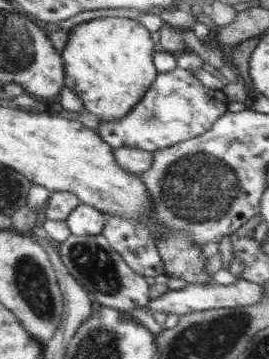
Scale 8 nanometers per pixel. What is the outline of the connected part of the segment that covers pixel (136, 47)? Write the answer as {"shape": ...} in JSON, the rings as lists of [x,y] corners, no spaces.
{"shape":[[[102,17],[82,22],[68,31],[66,47],[62,49],[64,86],[70,88],[82,99],[86,113],[92,113],[98,121],[118,121],[132,111],[132,107],[144,97],[154,78],[159,74],[153,63],[156,45],[150,38],[150,31],[137,20],[125,17]]]}

